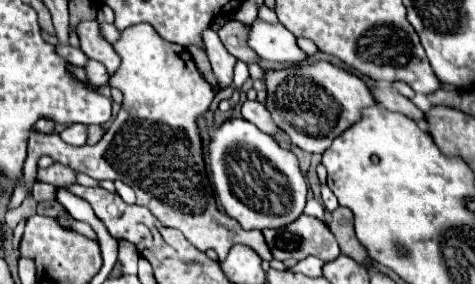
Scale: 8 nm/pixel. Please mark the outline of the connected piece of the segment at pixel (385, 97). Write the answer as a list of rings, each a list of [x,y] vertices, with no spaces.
[[[376,84],[372,88],[372,94],[374,98],[378,100],[378,104],[390,112],[398,112],[398,114],[404,114],[408,118],[412,118],[418,126],[426,128],[426,116],[424,112],[412,104],[412,100],[408,100],[406,96],[402,96],[400,92],[396,92],[390,84]]]

